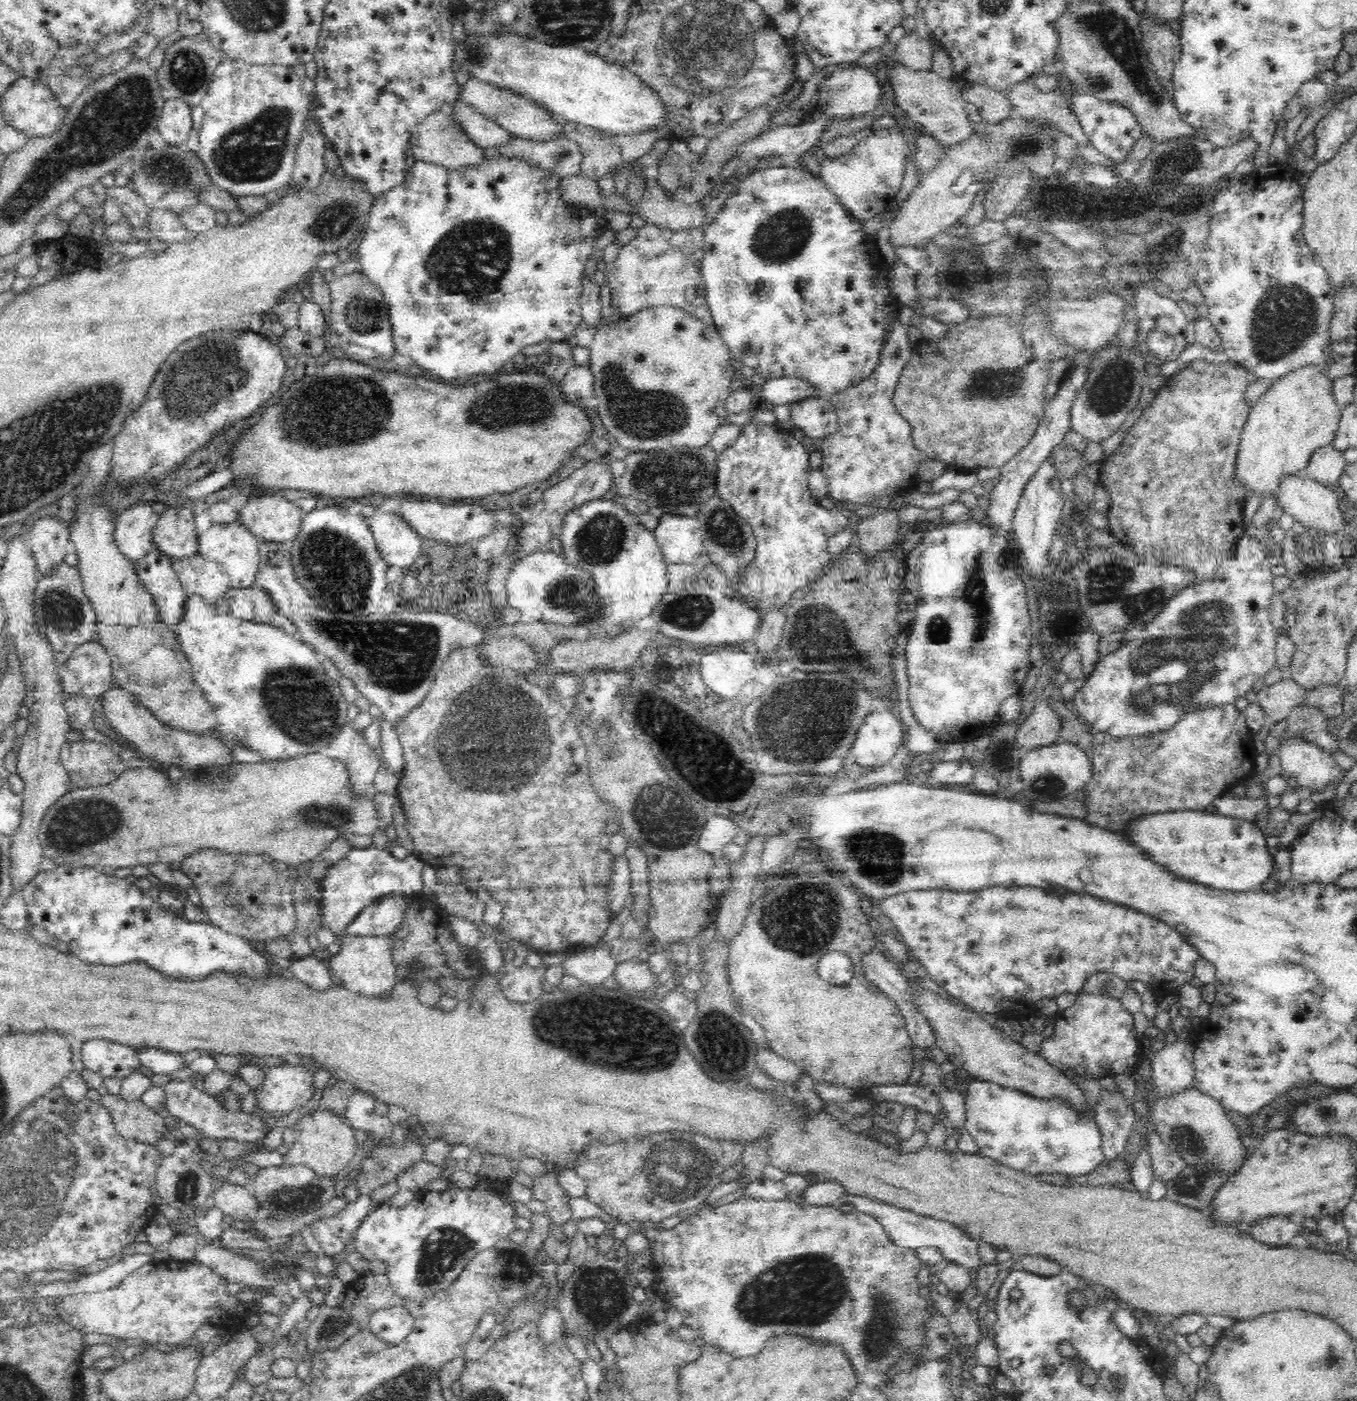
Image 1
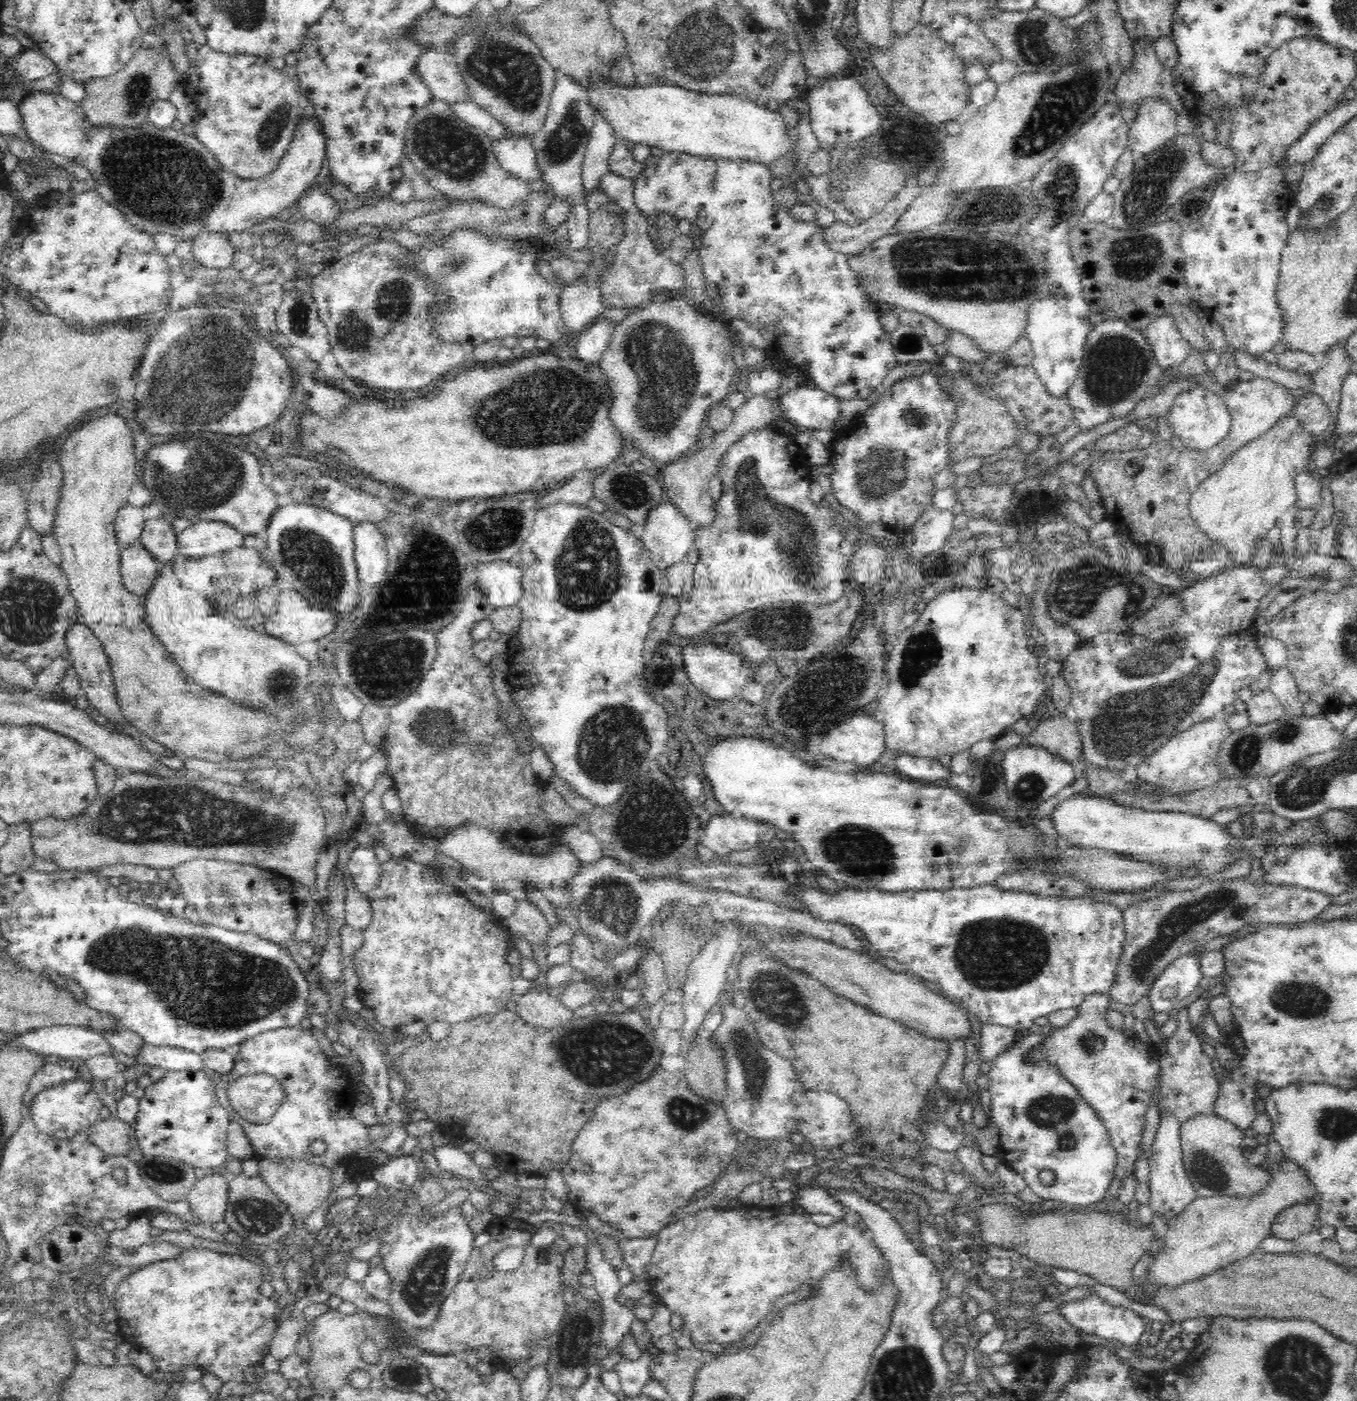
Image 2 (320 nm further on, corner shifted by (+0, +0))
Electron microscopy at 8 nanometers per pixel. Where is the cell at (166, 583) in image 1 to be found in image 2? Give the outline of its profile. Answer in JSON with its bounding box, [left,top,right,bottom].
[120,540,161,596]

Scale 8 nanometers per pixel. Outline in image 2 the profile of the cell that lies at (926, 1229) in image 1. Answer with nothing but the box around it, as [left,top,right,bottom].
[796,1187,848,1219]

